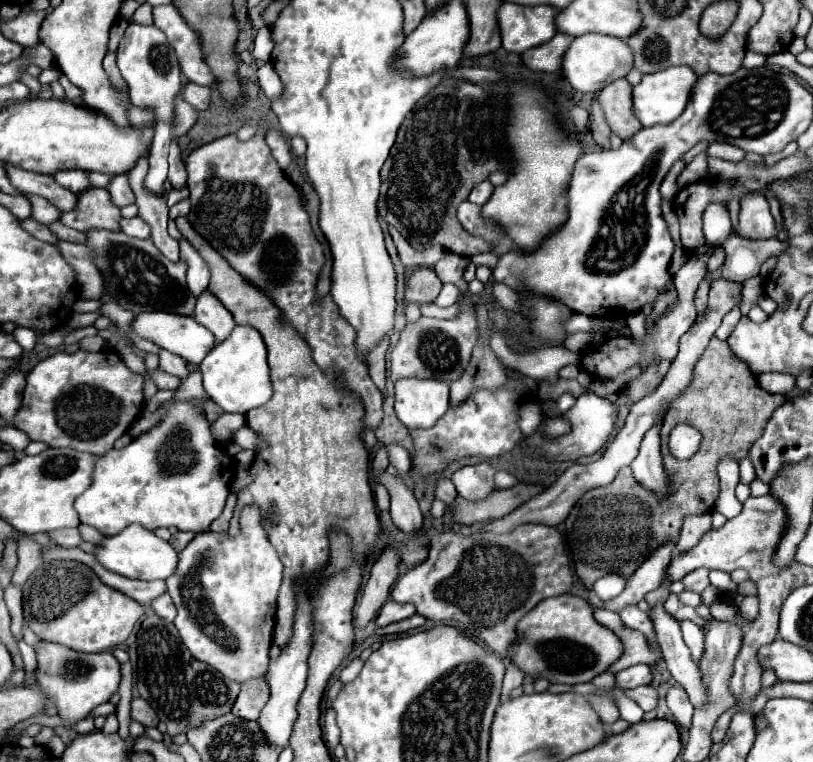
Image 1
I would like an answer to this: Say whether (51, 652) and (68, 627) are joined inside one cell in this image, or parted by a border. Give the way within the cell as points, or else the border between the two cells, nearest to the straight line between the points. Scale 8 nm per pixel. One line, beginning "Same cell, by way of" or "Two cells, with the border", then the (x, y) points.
Two cells, with the border (39, 640), (61, 643), (66, 645), (66, 647), (86, 653), (99, 653), (111, 650)

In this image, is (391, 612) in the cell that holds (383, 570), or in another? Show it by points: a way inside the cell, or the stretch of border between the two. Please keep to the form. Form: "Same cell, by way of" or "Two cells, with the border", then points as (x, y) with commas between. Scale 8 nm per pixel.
Two cells, with the border (373, 623), (375, 618), (378, 616), (380, 609), (382, 609), (384, 603), (386, 603), (386, 601), (389, 600), (390, 597)

